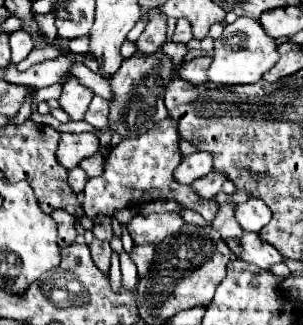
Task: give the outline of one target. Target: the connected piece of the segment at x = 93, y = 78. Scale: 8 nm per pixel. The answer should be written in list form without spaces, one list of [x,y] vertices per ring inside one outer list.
[[[75,64],[75,66],[71,68],[71,74],[73,74],[73,76],[77,76],[77,78],[79,78],[79,82],[81,82],[83,86],[91,88],[97,96],[105,98],[105,100],[111,104],[113,92],[111,92],[111,84],[109,84],[109,80],[107,80],[105,76],[101,78],[99,74],[91,72],[85,64]]]

